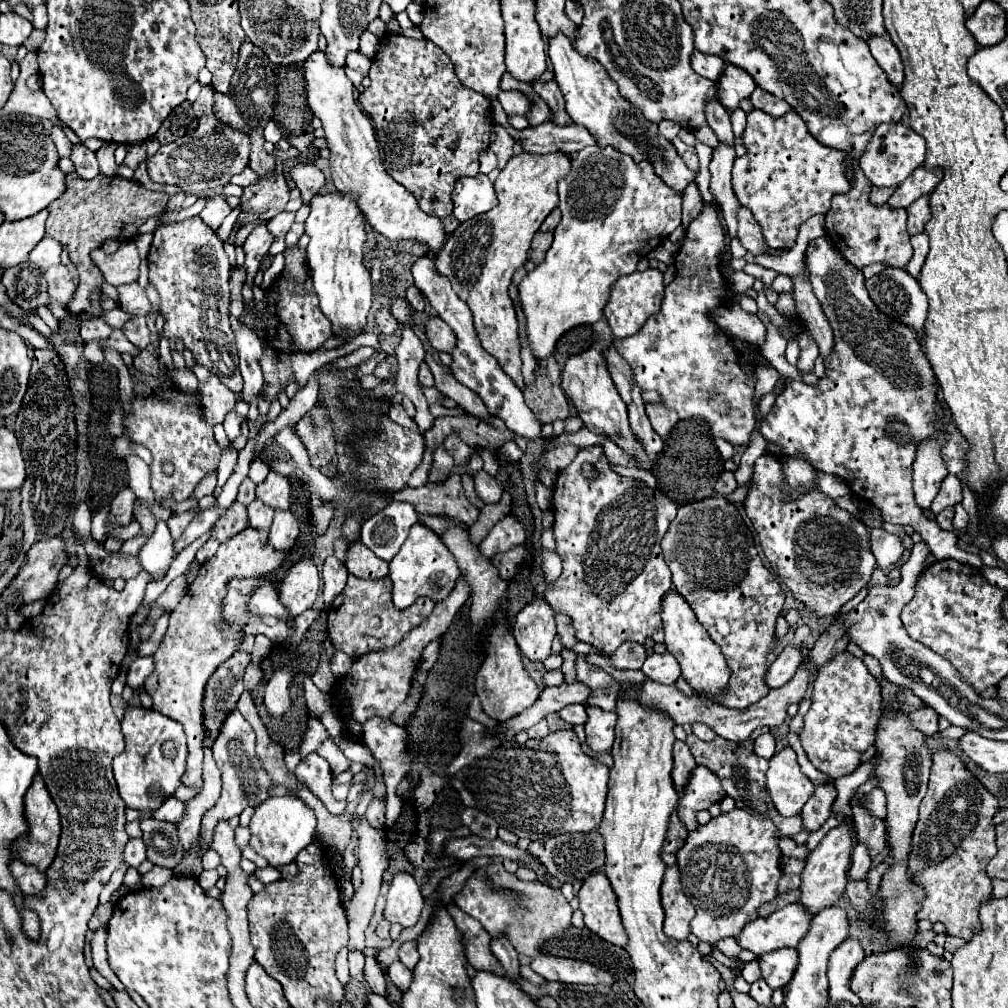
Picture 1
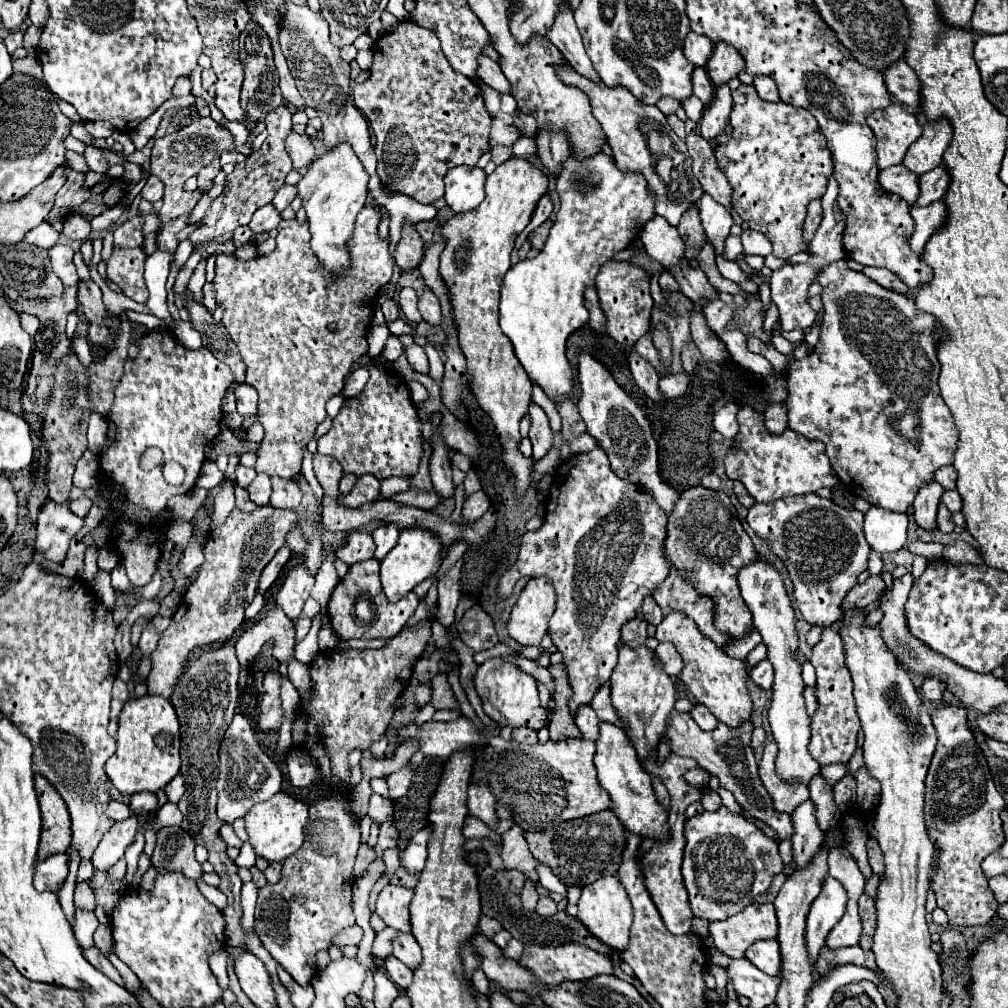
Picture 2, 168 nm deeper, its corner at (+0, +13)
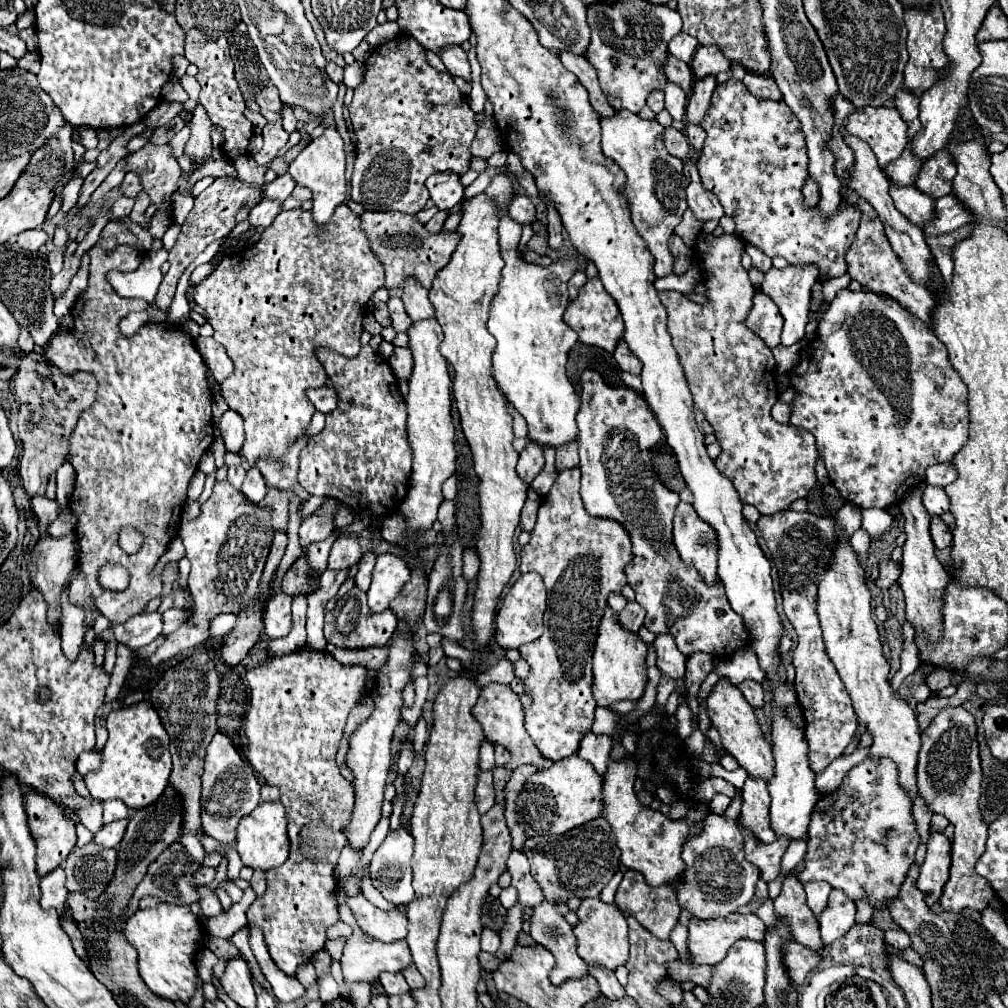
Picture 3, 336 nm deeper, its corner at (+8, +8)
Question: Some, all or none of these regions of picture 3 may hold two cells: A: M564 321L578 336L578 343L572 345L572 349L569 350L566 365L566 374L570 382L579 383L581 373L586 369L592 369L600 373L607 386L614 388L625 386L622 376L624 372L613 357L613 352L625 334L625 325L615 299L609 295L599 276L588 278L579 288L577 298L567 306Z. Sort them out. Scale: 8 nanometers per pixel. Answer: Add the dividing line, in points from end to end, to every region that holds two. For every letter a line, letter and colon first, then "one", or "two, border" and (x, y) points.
A: two, border (578, 342), (581, 341), (600, 347), (612, 354)

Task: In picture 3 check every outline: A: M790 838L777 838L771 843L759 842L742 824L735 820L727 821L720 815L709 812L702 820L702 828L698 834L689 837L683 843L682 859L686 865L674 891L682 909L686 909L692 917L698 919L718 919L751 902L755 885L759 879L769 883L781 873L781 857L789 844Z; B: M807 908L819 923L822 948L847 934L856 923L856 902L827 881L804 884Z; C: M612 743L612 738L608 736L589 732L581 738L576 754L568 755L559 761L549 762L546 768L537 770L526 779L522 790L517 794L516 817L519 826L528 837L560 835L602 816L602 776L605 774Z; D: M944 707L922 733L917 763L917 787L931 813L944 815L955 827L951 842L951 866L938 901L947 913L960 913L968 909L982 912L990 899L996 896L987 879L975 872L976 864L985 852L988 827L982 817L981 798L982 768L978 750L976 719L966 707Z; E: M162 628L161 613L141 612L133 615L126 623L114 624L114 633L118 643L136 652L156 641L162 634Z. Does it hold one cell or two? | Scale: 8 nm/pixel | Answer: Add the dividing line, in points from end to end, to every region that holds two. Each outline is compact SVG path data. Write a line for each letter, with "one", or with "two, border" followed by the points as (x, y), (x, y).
A: two, border (739, 823), (737, 827), (743, 838), (743, 854), (759, 869), (761, 878)
B: two, border (832, 888), (828, 895), (826, 906), (817, 919)
C: two, border (575, 754), (585, 758), (601, 776)
D: one
E: one

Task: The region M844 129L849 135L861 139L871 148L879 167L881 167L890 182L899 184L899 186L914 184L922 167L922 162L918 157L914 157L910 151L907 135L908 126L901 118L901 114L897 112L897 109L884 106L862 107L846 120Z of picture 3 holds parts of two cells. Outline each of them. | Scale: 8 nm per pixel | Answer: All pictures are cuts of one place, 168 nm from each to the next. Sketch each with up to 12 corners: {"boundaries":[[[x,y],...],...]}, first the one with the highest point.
{"boundaries":[[[862,107],[844,129],[881,170],[909,146],[893,107]],[[908,146],[882,171],[890,182],[914,184],[922,162]]]}

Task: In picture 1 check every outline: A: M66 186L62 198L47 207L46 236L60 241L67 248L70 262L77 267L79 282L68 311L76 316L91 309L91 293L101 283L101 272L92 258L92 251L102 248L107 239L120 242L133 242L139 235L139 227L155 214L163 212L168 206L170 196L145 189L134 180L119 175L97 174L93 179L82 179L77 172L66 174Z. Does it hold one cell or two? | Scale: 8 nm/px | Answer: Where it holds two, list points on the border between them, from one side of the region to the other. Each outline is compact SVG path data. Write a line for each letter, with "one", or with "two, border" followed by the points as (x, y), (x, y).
A: one

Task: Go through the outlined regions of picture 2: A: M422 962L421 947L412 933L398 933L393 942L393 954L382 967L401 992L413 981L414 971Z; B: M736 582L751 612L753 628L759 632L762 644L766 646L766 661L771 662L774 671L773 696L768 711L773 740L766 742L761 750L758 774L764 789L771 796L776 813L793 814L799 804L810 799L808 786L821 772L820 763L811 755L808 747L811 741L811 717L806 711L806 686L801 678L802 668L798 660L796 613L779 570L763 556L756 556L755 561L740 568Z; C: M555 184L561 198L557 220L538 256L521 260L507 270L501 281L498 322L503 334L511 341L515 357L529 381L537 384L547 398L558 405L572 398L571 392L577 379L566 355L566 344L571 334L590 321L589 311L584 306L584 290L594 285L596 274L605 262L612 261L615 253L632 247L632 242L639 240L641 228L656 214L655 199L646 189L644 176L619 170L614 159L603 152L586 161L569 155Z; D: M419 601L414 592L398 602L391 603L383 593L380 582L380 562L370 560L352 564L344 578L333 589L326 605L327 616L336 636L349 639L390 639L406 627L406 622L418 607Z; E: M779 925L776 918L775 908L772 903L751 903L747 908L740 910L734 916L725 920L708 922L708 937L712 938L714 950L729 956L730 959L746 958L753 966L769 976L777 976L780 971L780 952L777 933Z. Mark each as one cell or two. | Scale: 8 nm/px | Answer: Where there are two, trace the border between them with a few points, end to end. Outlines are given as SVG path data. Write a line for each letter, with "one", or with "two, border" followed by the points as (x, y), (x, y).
A: two, border (392, 955), (403, 963), (413, 971)
B: two, border (773, 740), (777, 749), (774, 758), (776, 773), (787, 784), (797, 783), (807, 786)
C: one
D: one
E: two, border (775, 939), (759, 939), (755, 941), (743, 952), (744, 956)

